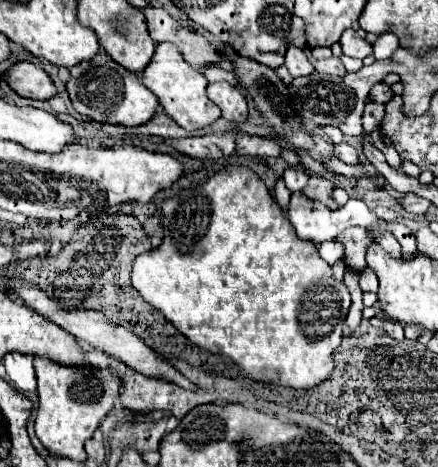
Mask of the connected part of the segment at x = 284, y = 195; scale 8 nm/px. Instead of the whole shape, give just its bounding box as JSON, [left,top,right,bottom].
[274,178,290,212]

